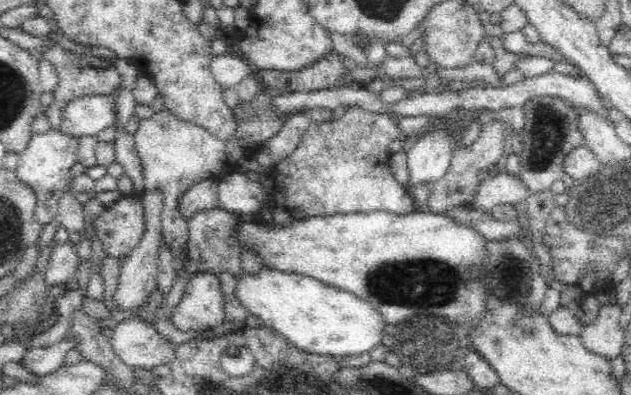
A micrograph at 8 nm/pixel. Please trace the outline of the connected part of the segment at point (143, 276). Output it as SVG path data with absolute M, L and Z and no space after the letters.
M163 190L145 191L140 197L143 206L144 231L136 248L122 263L118 286L113 297L115 303L117 303L117 309L124 310L126 313L130 310L135 311L136 307L145 303L155 290L160 247L162 246Z

